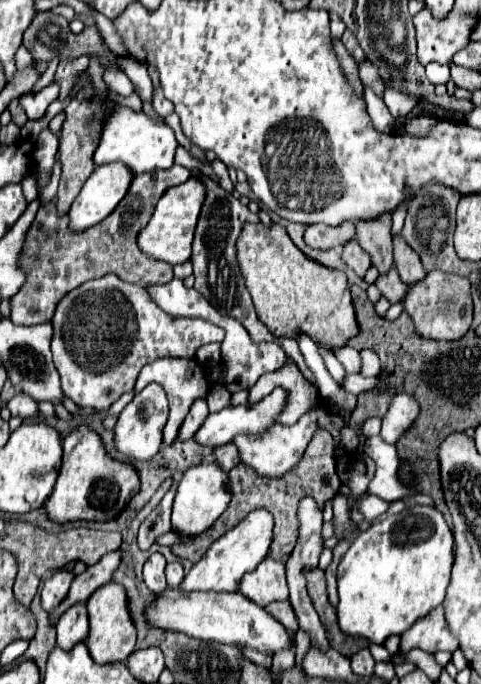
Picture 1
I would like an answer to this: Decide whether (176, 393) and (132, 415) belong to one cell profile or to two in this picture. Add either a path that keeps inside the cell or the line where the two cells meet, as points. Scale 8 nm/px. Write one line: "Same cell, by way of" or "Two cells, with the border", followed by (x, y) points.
Two cells, with the border (136, 393), (139, 393), (142, 387), (148, 386), (150, 383), (157, 383), (165, 390), (170, 412), (169, 419), (163, 430), (163, 445)

